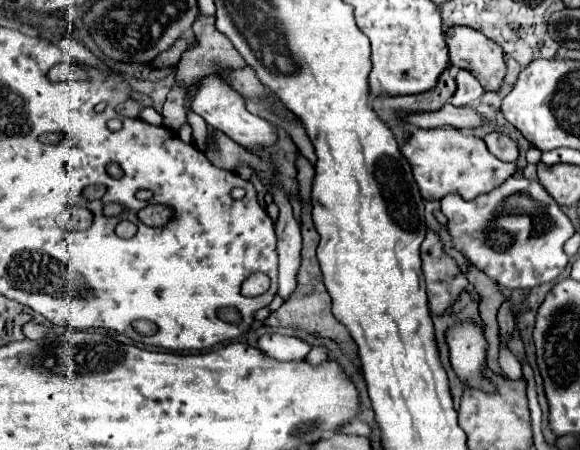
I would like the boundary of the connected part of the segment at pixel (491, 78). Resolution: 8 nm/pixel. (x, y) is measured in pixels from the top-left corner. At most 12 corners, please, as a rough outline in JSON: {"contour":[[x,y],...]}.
{"contour":[[474,28],[446,32],[450,62],[498,92],[500,44]]}

